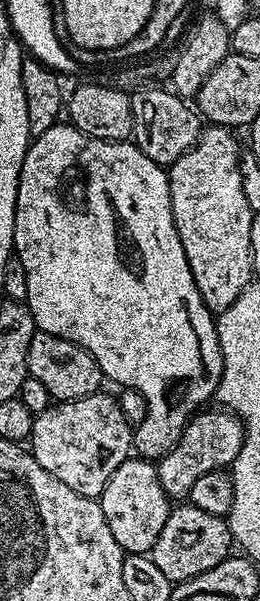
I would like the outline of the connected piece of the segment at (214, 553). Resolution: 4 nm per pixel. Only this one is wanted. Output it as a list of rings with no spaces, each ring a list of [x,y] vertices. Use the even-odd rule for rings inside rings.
[[[187,501],[182,505],[172,506],[165,521],[165,529],[161,529],[161,537],[157,537],[149,554],[157,569],[161,569],[161,573],[165,573],[172,584],[178,585],[185,579],[192,579],[213,569],[232,554],[231,547],[233,548],[233,540],[226,518],[205,513],[205,509],[197,509]]]

